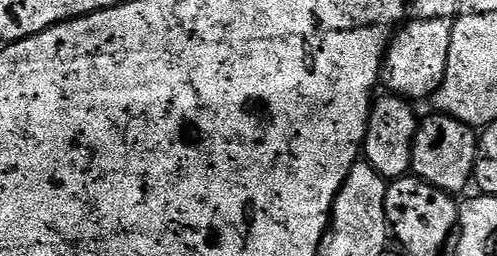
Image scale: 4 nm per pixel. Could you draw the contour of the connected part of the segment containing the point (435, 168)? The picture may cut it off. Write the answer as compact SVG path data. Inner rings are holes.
M432 113L425 123L423 120L416 128L416 140L412 146L411 174L440 191L464 191L468 183L470 187L473 182L477 154L478 135L473 128L449 115Z

